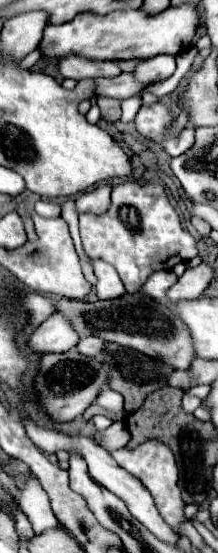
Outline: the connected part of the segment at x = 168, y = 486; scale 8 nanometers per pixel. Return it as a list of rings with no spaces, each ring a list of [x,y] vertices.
[[[148,439],[144,441],[142,445],[136,445],[134,449],[128,449],[128,447],[122,447],[122,449],[116,449],[110,453],[114,457],[114,461],[118,465],[122,465],[128,473],[136,475],[140,481],[146,483],[148,491],[152,493],[154,497],[154,503],[160,511],[160,515],[164,517],[164,521],[176,531],[178,527],[186,521],[186,515],[184,515],[184,501],[182,501],[182,495],[180,495],[180,487],[178,487],[178,465],[176,465],[176,459],[174,459],[174,453],[172,449],[160,441],[160,439]]]

